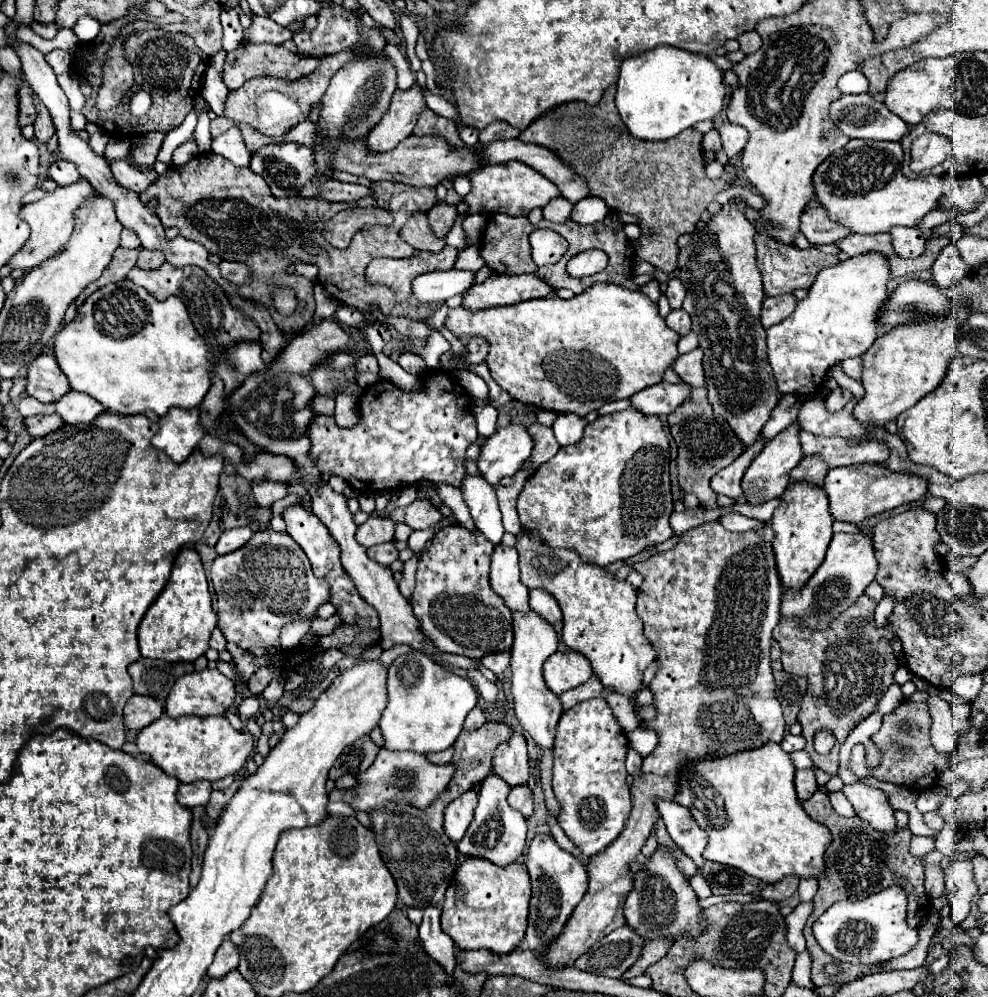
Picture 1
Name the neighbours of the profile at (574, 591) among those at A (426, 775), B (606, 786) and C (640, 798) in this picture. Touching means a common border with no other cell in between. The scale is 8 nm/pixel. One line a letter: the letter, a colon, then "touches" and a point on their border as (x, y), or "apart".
A: apart
B: touches (609, 687)
C: touches (642, 627)

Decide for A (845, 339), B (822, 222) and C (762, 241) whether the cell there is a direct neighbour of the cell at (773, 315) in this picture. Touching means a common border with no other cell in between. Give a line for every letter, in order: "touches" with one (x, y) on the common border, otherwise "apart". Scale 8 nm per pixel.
A: touches (785, 318)
B: apart
C: touches (779, 294)

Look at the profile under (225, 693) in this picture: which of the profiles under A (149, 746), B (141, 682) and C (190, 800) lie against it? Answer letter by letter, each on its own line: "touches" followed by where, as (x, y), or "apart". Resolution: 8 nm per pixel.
A: touches (193, 715)
B: touches (170, 690)
C: apart

